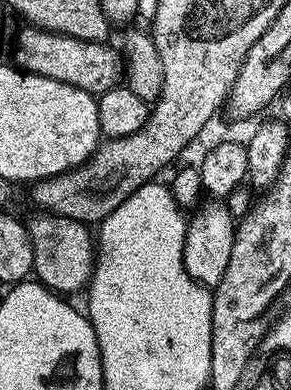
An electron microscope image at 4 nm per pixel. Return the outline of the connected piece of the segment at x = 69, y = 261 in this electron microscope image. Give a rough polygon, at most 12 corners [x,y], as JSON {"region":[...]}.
{"region":[[30,223],[34,277],[60,296],[86,287],[97,246],[86,225]]}

